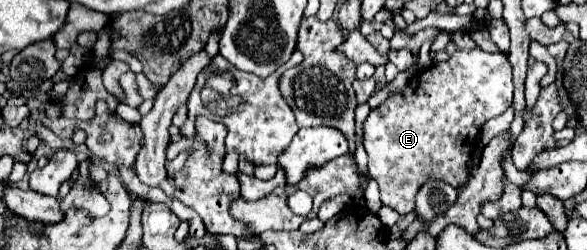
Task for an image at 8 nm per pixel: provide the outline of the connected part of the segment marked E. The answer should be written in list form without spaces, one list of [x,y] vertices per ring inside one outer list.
[[[481,49],[473,51],[457,51],[451,55],[449,61],[437,63],[431,69],[417,73],[407,87],[389,97],[379,107],[371,109],[369,117],[365,119],[365,137],[363,145],[369,155],[369,175],[379,183],[381,189],[381,203],[393,207],[399,215],[413,211],[415,207],[415,193],[423,183],[429,179],[447,181],[455,189],[465,183],[467,171],[465,163],[475,148],[477,133],[481,125],[511,107],[513,101],[513,81],[507,57],[501,53],[485,53]]]

